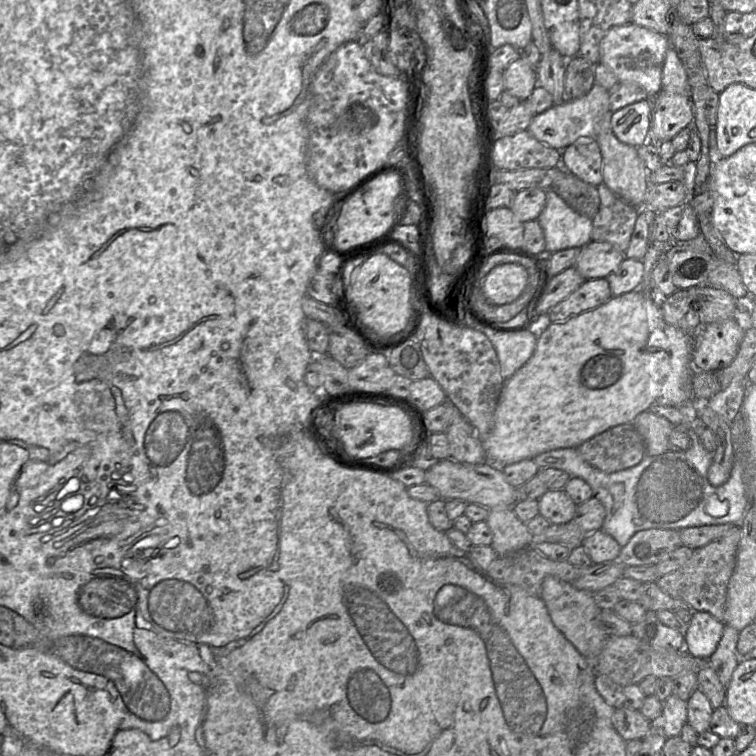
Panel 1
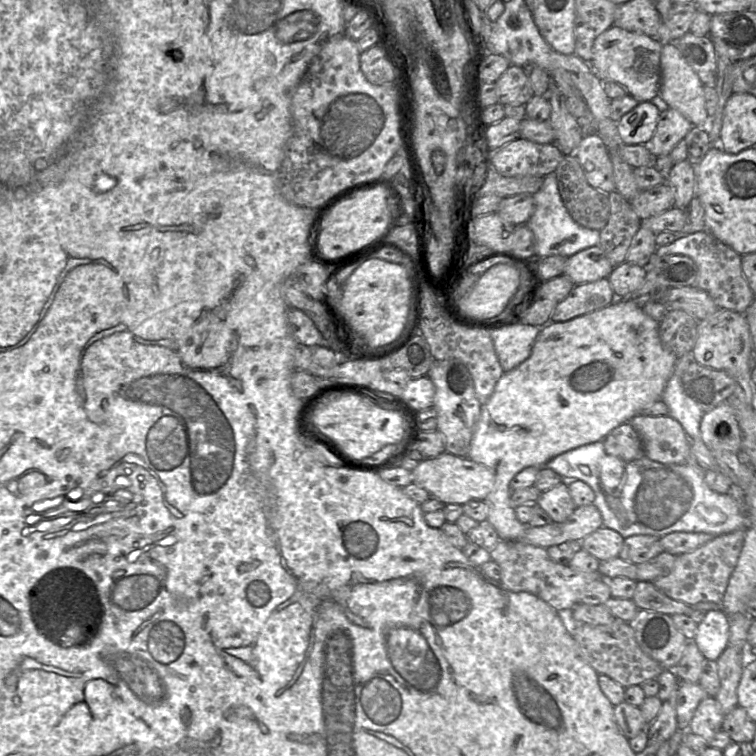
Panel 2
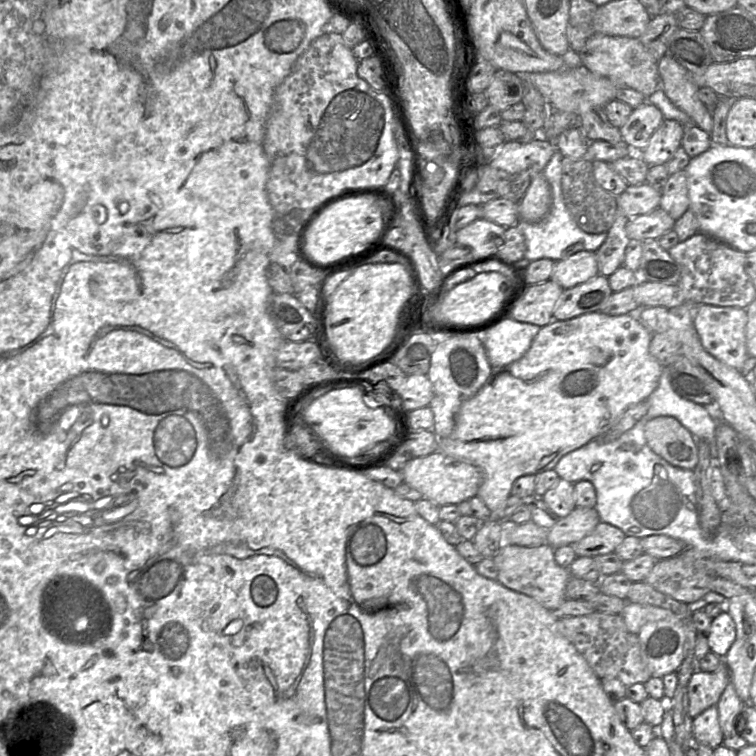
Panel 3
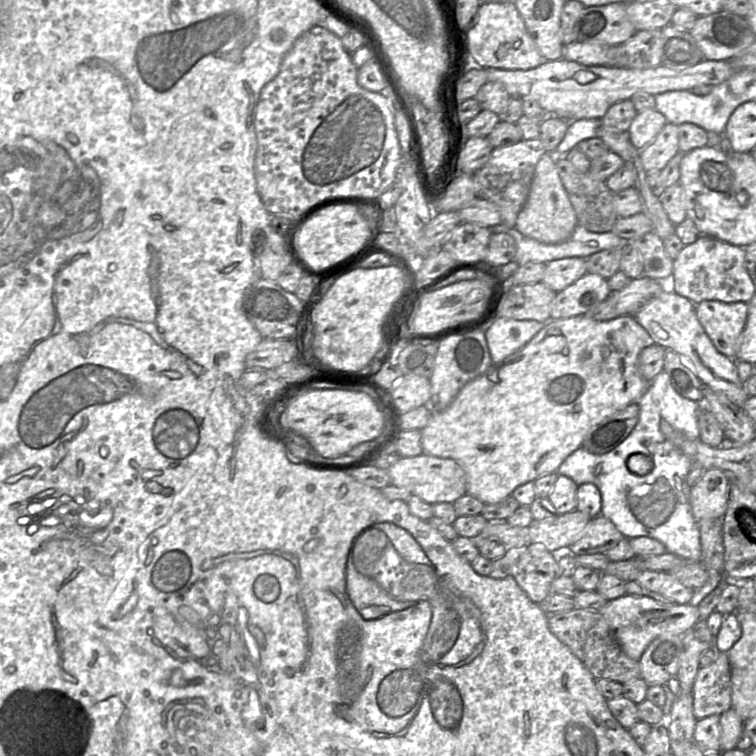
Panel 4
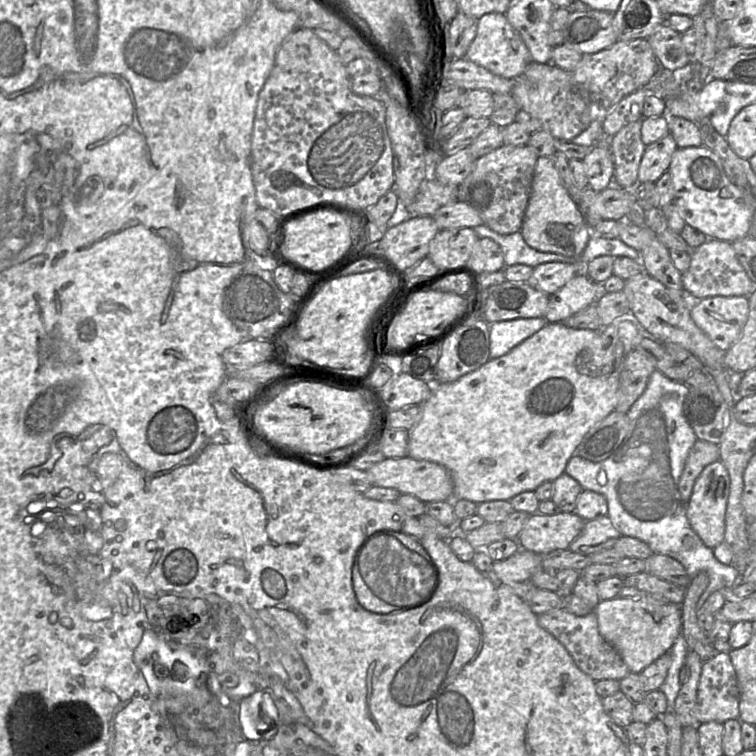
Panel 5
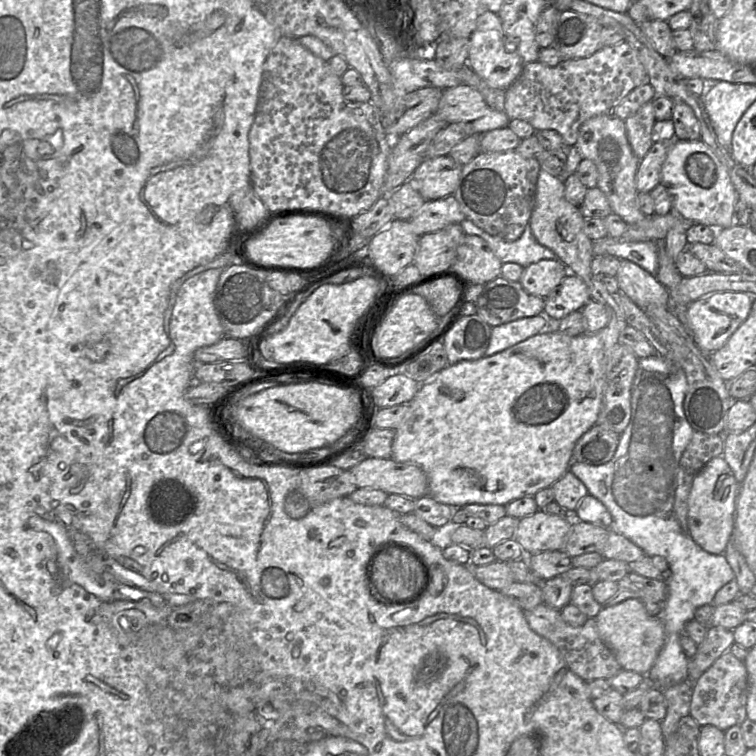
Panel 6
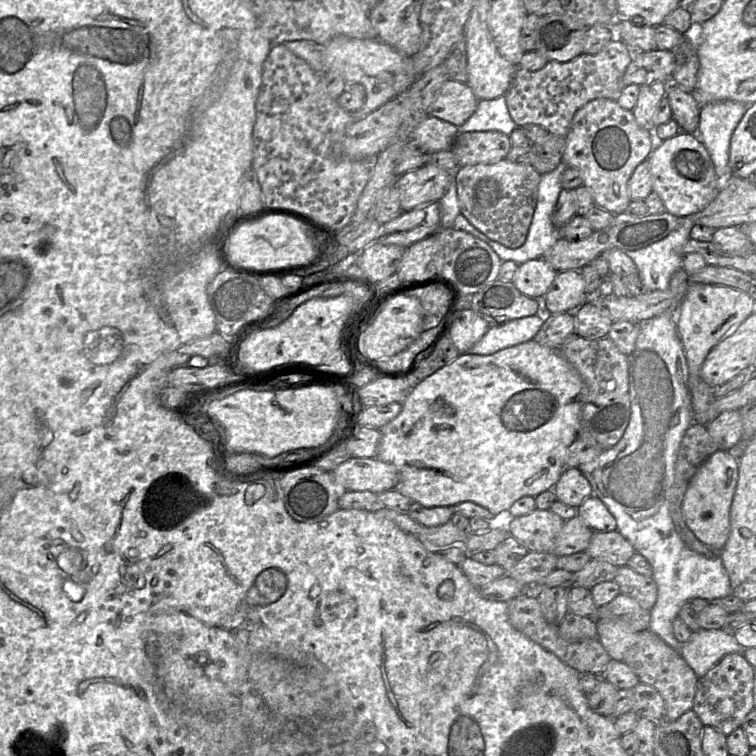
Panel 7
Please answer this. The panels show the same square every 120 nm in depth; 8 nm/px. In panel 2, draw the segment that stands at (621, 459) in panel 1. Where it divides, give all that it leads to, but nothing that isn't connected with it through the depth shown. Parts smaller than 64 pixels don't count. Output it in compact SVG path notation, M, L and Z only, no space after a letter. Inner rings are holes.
M631 422L613 429L602 442L608 455L624 461L633 461L645 455L641 437Z

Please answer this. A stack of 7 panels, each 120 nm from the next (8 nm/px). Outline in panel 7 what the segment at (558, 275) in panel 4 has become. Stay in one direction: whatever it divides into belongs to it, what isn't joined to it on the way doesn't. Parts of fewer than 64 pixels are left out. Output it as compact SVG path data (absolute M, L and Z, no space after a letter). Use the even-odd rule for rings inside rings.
M543 258L529 260L518 265L513 283L524 295L542 299L553 284L556 271Z

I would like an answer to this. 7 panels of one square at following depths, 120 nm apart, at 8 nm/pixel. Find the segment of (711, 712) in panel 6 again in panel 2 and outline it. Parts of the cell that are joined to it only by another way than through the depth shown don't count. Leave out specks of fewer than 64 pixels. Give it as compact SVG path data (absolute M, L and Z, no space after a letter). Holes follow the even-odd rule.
M679 683L675 690L675 708L680 731L688 731L699 703L709 697L699 683Z

